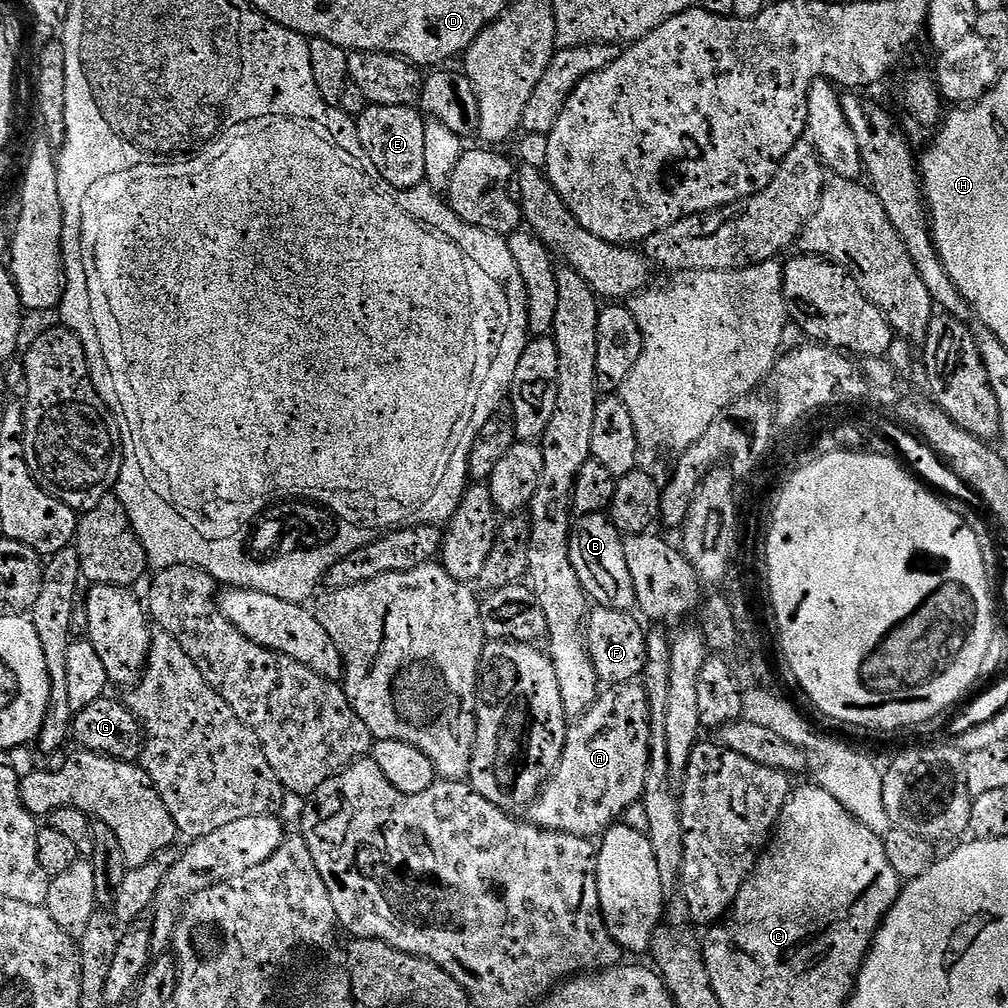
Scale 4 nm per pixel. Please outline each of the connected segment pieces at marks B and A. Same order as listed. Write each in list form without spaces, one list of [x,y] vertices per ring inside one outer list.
[[[595,512],[579,517],[572,525],[572,533],[568,535],[568,549],[570,562],[589,601],[595,602],[599,607],[613,608],[619,612],[637,607],[634,578],[630,574],[630,566],[626,566],[624,540],[607,515]]]
[[[629,682],[605,687],[569,727],[560,764],[526,812],[527,819],[536,827],[596,838],[617,823],[635,800],[637,803],[643,797],[652,726],[648,693],[638,685]]]

